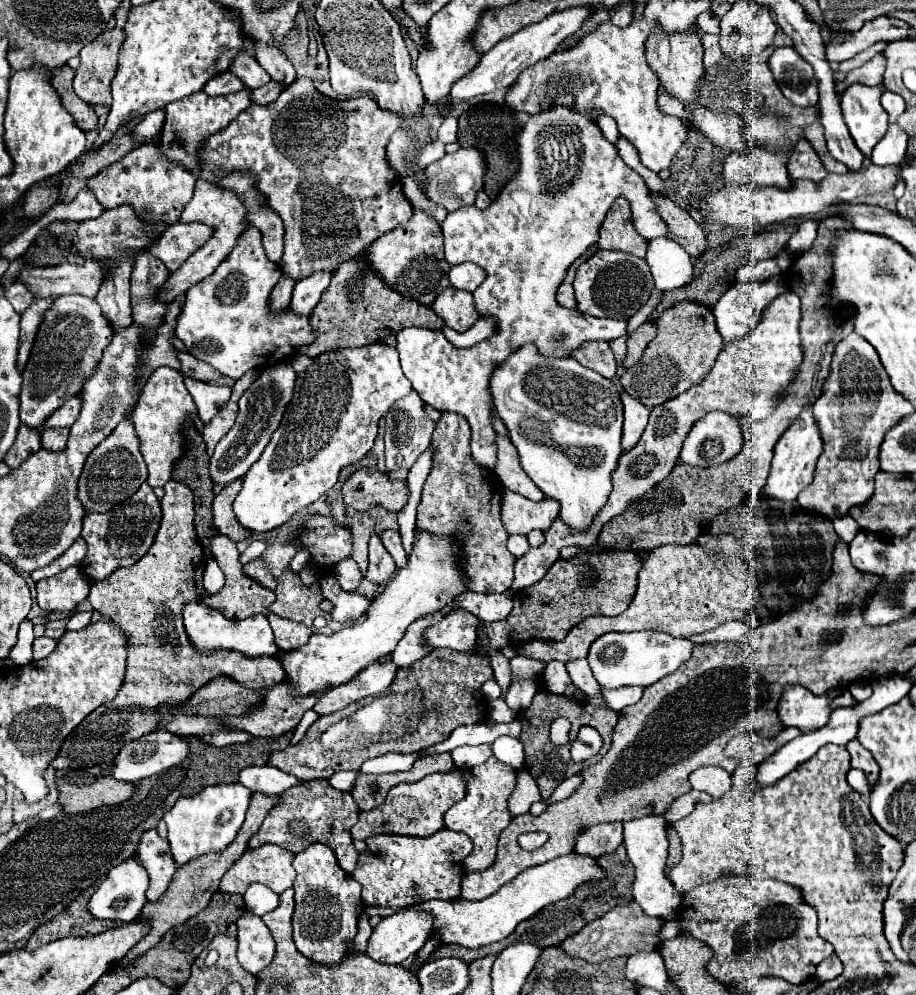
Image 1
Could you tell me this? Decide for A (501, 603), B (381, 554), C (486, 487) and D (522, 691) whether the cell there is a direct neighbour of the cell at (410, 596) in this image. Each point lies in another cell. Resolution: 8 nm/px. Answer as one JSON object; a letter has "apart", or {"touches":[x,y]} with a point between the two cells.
{"A":{"touches":[457,596]},"B":{"touches":[391,578]},"C":{"touches":[458,546]},"D":"apart"}

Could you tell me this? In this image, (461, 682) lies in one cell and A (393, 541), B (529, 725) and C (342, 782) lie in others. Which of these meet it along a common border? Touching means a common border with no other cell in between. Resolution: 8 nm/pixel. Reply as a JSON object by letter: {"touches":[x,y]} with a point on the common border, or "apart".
{"A":"apart","B":"apart","C":{"touches":[342,770]}}

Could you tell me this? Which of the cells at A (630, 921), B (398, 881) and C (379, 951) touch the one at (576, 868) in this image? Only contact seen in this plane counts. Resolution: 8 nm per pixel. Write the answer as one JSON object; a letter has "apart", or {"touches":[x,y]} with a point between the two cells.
{"A":"apart","B":{"touches":[435,898]},"C":{"touches":[431,918]}}

